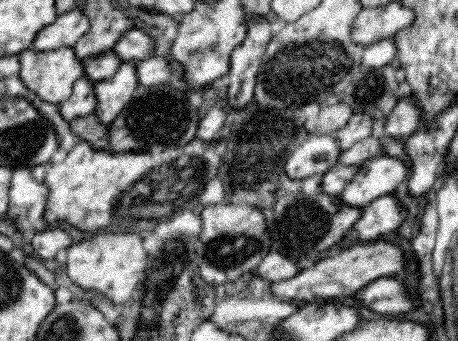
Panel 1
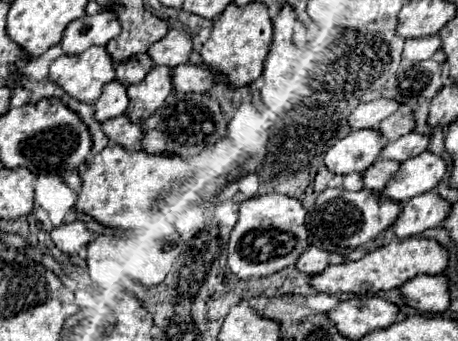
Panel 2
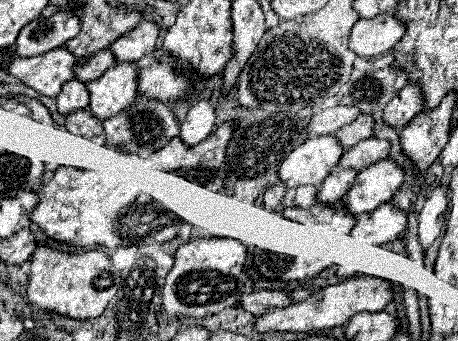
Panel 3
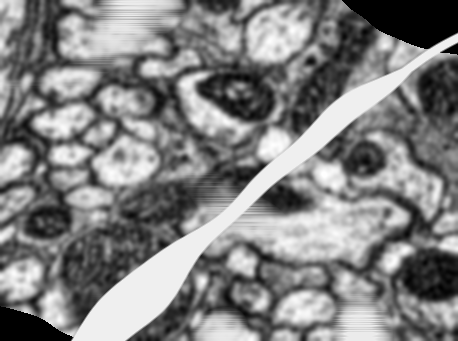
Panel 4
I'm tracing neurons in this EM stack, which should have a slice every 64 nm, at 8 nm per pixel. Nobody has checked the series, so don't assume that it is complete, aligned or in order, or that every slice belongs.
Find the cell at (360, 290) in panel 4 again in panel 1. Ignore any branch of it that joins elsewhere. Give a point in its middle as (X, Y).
(89, 129)

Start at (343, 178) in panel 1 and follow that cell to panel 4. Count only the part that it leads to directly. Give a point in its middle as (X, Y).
(99, 134)

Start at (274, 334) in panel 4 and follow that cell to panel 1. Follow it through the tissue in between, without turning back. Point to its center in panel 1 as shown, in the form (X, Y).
(137, 45)

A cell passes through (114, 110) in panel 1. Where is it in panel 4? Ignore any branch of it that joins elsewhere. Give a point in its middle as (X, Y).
(300, 308)

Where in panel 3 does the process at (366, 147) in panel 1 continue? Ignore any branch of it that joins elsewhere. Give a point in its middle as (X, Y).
(370, 151)

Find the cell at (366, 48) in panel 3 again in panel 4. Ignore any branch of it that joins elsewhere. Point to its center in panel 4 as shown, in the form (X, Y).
(23, 278)

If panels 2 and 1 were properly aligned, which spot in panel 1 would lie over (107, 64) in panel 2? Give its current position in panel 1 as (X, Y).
(79, 59)

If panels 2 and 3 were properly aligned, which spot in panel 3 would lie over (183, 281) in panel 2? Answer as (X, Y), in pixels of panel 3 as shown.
(116, 322)

